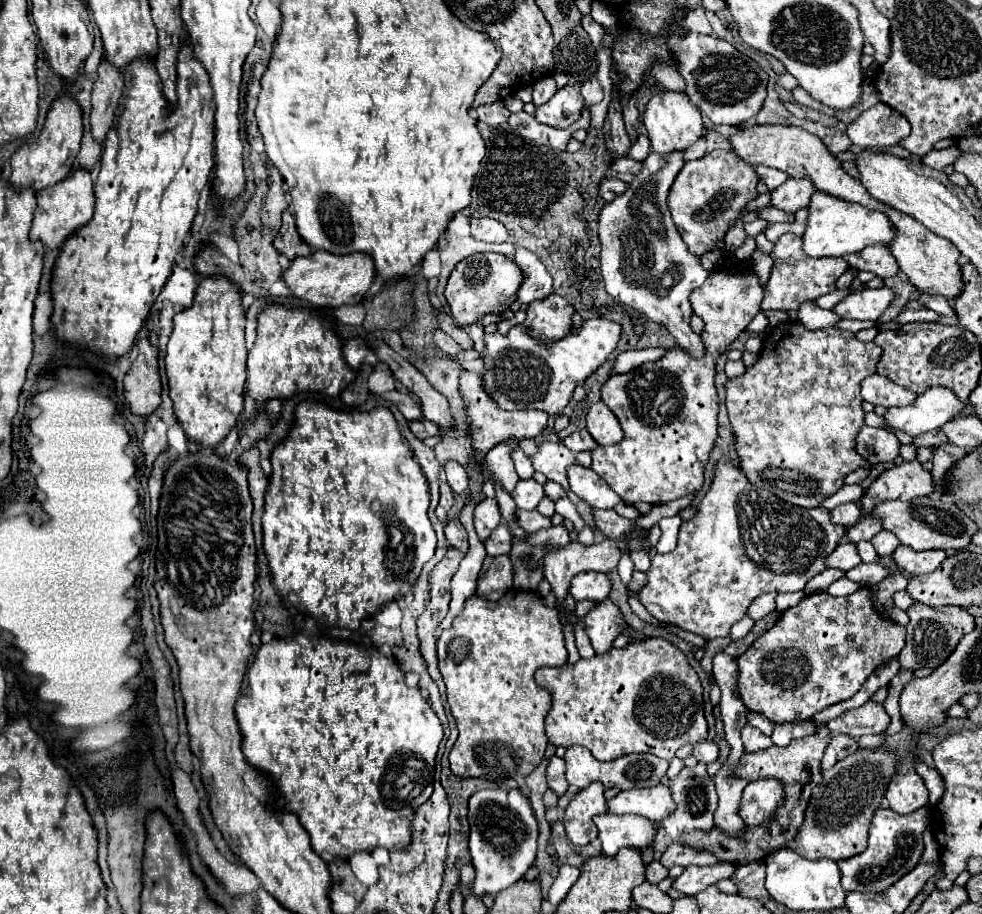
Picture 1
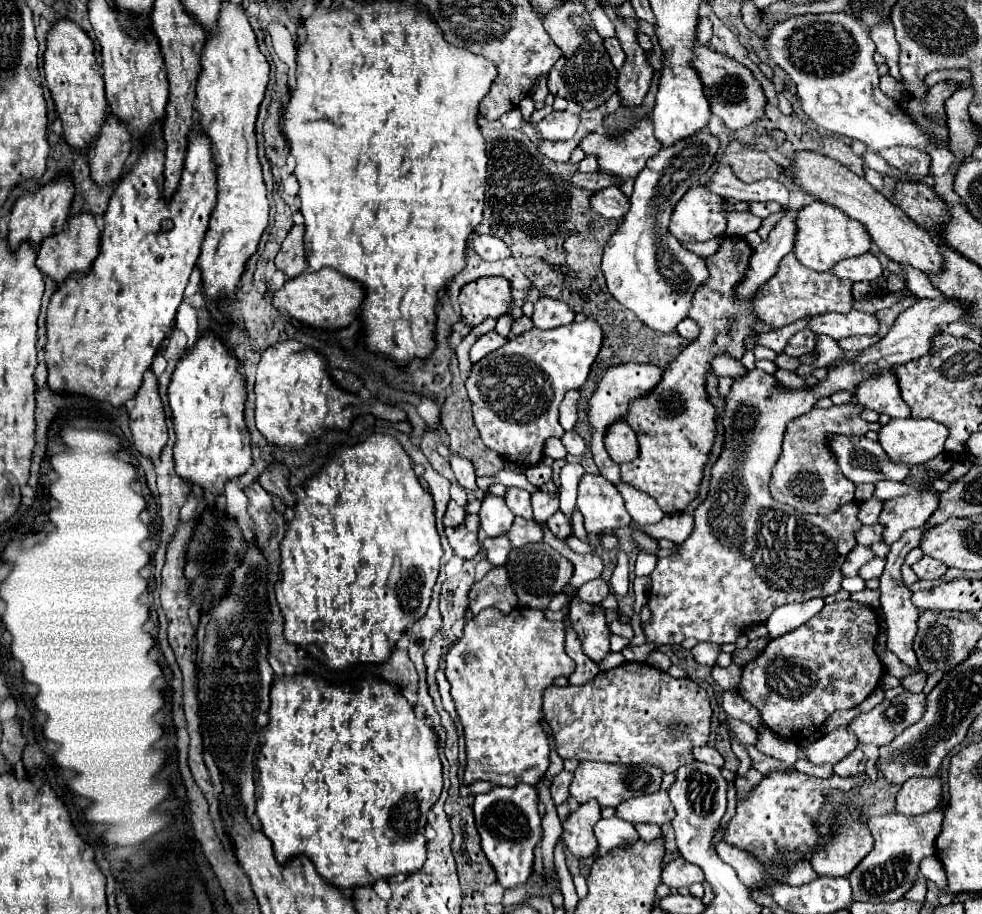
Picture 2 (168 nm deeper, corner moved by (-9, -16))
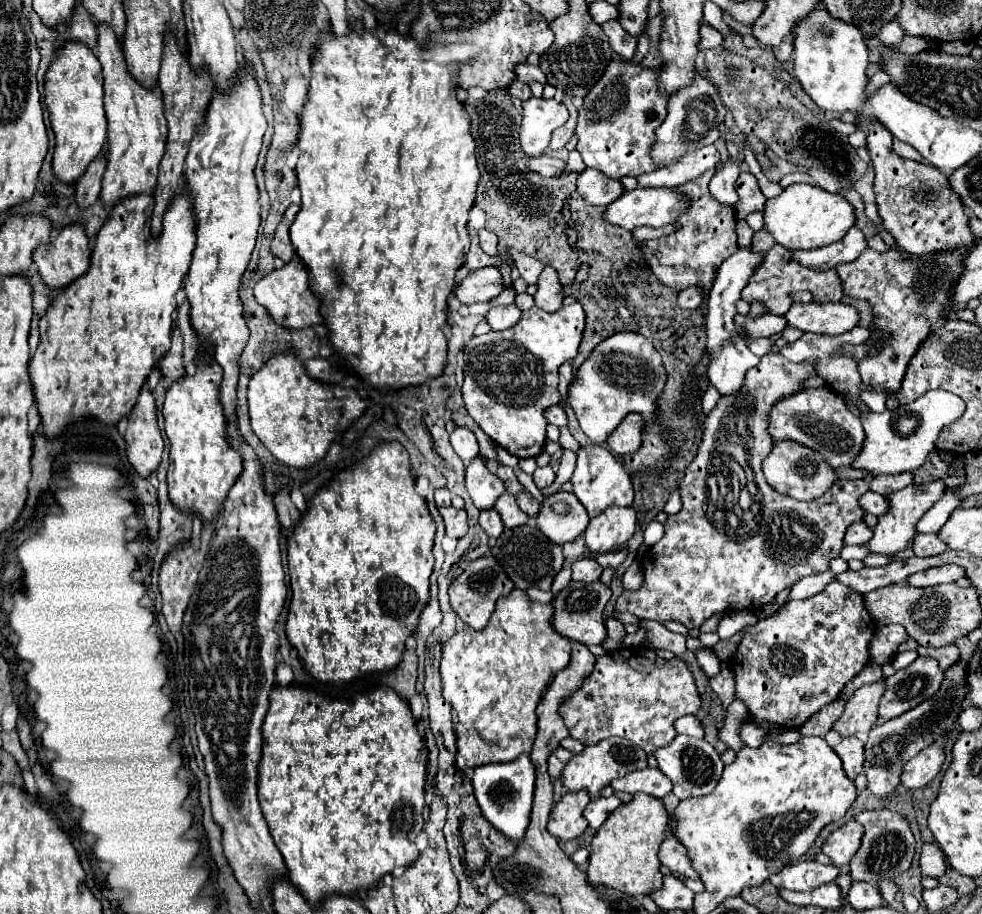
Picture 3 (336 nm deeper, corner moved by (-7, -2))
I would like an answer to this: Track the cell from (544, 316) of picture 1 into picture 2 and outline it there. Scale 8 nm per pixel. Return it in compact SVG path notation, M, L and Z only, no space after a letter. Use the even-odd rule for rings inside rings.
M541 296L533 310L533 324L535 328L557 328L571 324L575 318L575 312L561 300L553 300L549 296Z

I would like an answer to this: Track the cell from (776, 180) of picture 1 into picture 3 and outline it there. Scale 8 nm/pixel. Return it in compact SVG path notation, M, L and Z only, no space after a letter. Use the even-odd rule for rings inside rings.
M705 146L701 150L695 150L693 154L685 154L685 158L681 162L677 162L665 170L637 176L637 182L641 188L659 188L659 186L673 188L673 186L681 186L681 184L687 184L687 182L699 178L707 170L717 170L719 162L721 162L721 156L719 156L717 148Z

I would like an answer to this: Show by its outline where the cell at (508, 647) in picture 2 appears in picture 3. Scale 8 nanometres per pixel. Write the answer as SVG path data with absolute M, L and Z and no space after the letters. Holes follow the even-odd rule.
M513 590L497 600L495 612L491 614L483 630L463 626L443 642L441 650L441 680L443 698L453 706L455 734L457 734L457 758L459 770L477 768L495 762L513 762L521 754L529 754L537 736L537 714L539 696L547 686L547 680L569 664L571 646L569 638L557 634L551 624L553 606L533 602L525 592Z

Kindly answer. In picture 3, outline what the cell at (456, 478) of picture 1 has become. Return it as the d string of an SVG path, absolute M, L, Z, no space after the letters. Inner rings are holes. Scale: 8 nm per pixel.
M455 428L455 432L451 434L451 446L453 446L457 456L465 464L469 464L477 456L477 452L479 452L475 434L471 430L465 430L465 428Z

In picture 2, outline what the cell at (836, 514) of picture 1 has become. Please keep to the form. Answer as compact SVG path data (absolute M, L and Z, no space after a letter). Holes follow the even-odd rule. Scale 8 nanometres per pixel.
M869 498L869 500L861 502L861 510L859 510L861 524L875 524L881 514L881 508L883 508L883 500L879 500L879 498Z

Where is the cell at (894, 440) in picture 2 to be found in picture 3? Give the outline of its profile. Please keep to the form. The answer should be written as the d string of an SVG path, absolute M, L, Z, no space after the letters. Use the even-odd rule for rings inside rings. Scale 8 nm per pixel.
M929 390L925 396L911 404L897 406L895 410L885 410L881 414L869 412L861 416L865 428L865 444L861 454L855 458L853 468L865 468L873 476L877 474L901 474L917 470L929 452L935 450L935 442L941 430L955 422L965 410L965 404L955 394L943 390Z

